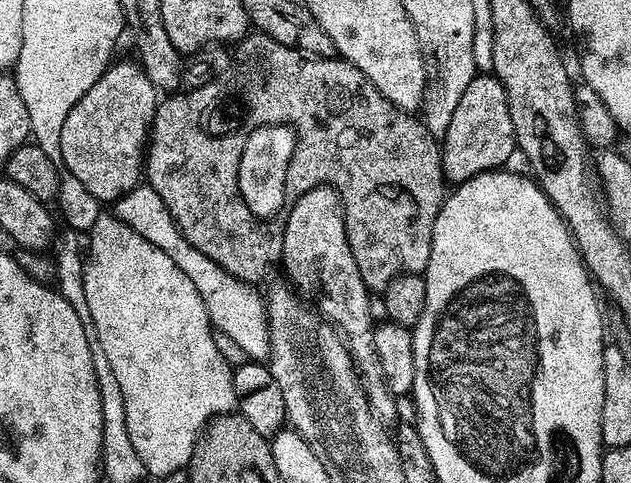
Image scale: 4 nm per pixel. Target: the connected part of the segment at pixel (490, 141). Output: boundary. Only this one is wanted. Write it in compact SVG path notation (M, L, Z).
M487 72L476 73L475 79L465 88L465 96L457 103L453 111L453 121L449 123L449 132L441 140L441 153L443 155L443 176L448 183L458 184L476 178L478 174L487 174L490 170L497 170L508 165L511 153L516 153L515 129L513 116L509 108L507 93L498 78Z

